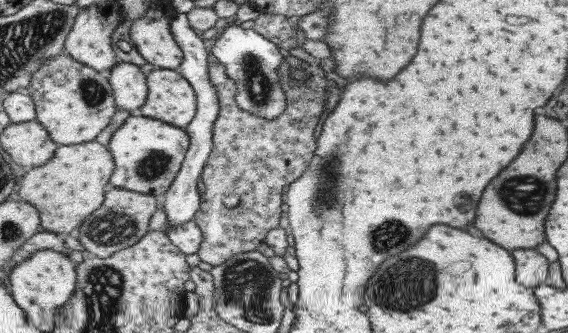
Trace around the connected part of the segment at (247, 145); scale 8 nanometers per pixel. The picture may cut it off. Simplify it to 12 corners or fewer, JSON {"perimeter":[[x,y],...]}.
{"perimeter":[[289,87],[269,121],[221,111],[195,222],[212,267],[257,251],[319,142],[327,93]]}

